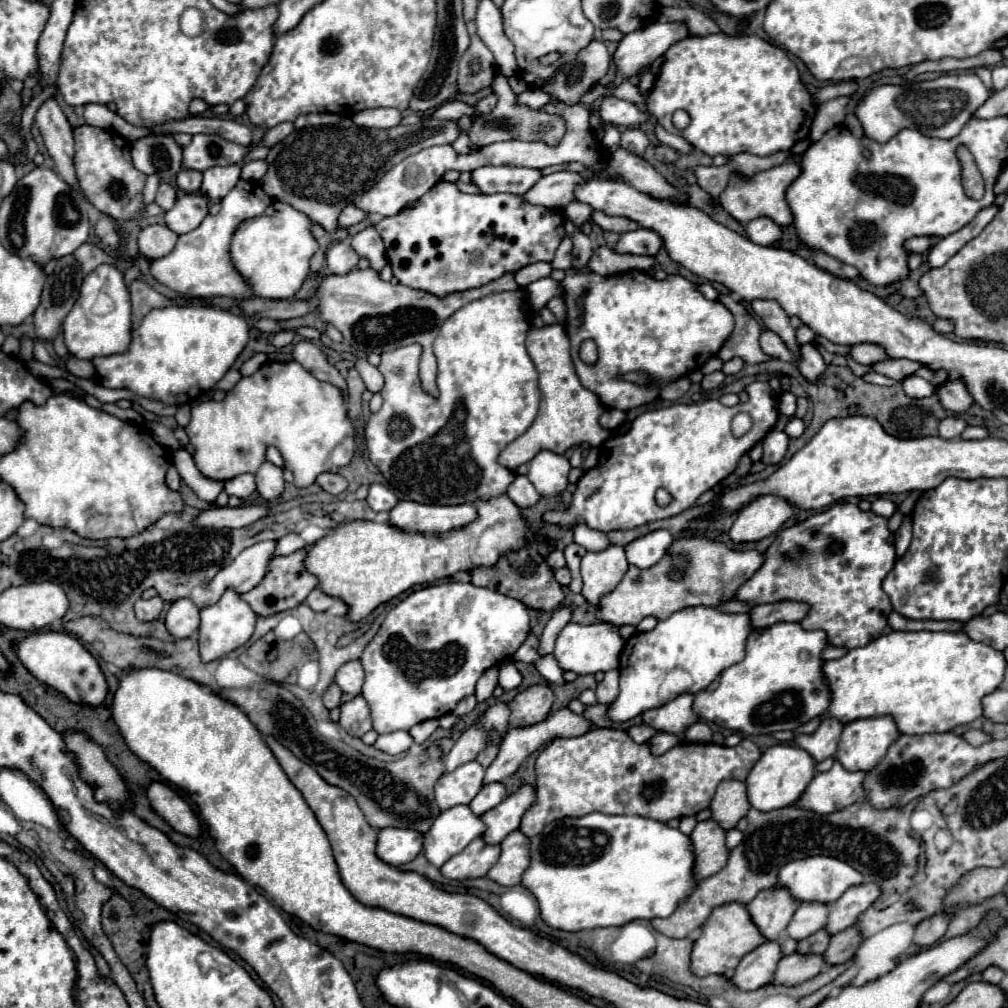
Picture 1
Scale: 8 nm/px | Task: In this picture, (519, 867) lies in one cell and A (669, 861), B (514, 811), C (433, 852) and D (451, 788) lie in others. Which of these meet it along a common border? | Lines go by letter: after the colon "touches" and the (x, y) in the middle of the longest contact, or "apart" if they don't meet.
A: touches (530, 860)
B: touches (508, 834)
C: apart
D: apart

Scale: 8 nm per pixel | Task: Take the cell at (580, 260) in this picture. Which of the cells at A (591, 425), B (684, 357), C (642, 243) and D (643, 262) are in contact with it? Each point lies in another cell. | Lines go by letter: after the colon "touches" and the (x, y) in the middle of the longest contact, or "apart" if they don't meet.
A: apart
B: touches (578, 269)
C: apart
D: touches (590, 258)

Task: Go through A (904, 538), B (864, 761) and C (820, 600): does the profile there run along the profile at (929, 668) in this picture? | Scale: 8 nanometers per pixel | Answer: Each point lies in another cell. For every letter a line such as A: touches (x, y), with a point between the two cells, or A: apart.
A: apart
B: touches (879, 715)
C: touches (866, 645)

